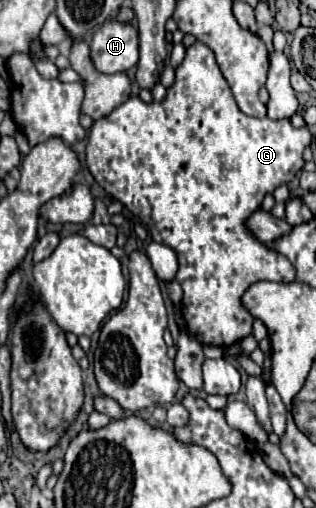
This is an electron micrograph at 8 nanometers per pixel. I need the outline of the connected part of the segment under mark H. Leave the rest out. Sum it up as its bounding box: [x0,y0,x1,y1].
[90,20,139,74]

